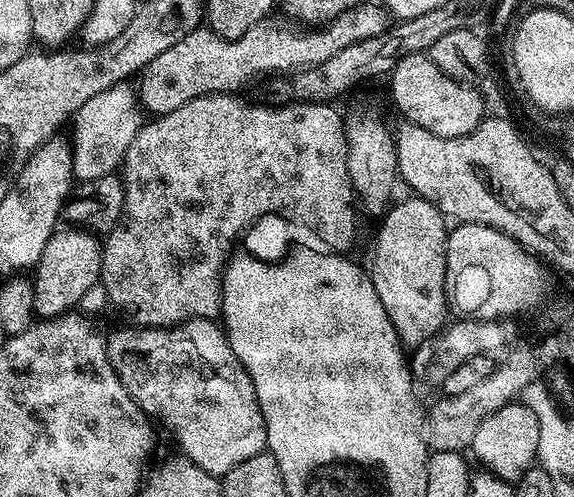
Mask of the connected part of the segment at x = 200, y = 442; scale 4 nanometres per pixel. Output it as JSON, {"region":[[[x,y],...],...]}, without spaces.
{"region":[[[187,316],[184,322],[166,330],[163,326],[147,326],[144,330],[123,328],[107,338],[107,358],[133,400],[144,414],[160,418],[179,441],[182,453],[205,472],[222,476],[237,468],[249,456],[267,450],[267,429],[263,413],[247,369],[237,360],[224,327],[203,316]]]}

